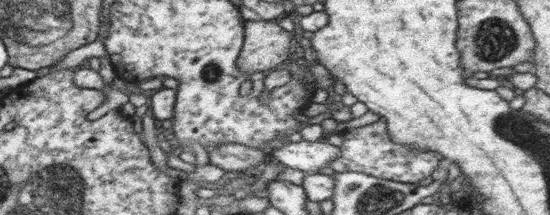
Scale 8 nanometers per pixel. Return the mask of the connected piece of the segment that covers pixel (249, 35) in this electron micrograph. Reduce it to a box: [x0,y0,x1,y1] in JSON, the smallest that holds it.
[238,21,296,74]

